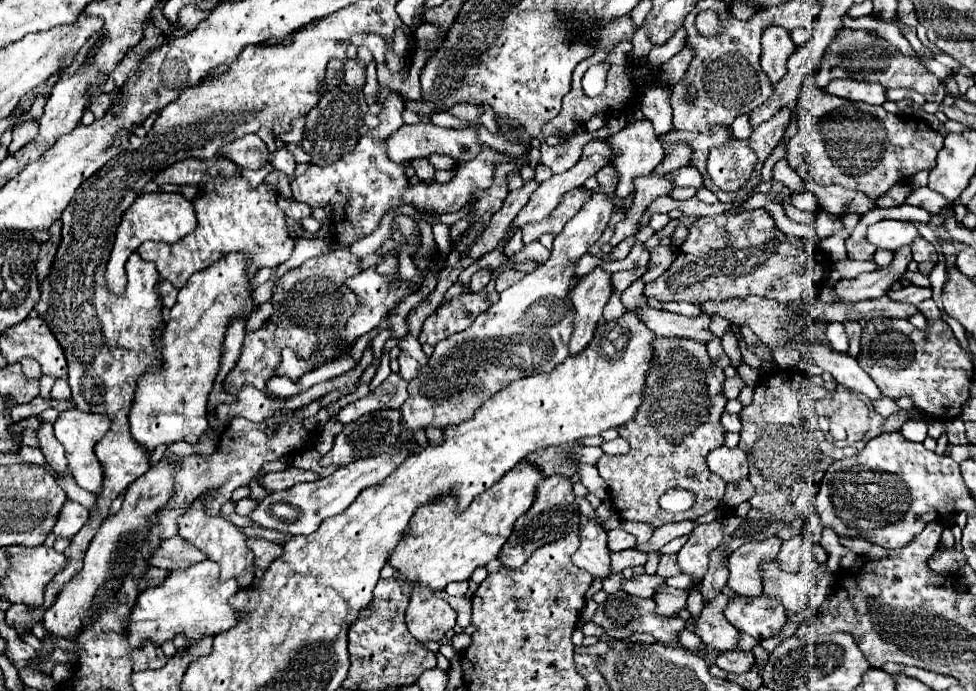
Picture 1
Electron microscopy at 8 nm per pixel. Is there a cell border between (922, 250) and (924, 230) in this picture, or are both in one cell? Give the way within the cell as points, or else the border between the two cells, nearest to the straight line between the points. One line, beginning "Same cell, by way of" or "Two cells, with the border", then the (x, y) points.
Two cells, with the border (919, 235), (922, 236), (922, 238), (924, 238), (928, 242), (931, 242), (938, 251)

